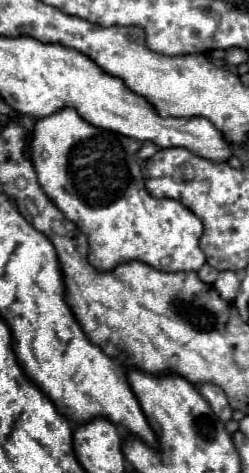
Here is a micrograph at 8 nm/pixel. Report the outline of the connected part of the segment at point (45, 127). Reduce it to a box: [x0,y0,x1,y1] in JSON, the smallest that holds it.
[29,107,205,273]

